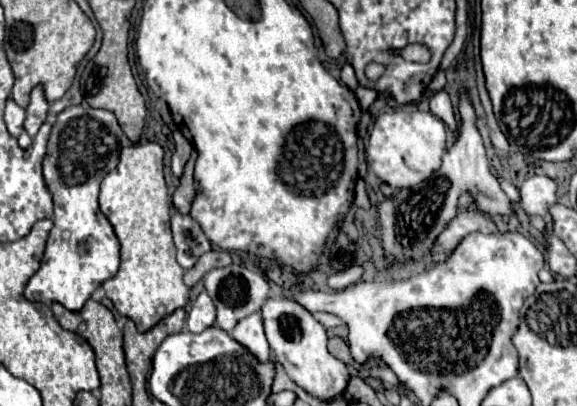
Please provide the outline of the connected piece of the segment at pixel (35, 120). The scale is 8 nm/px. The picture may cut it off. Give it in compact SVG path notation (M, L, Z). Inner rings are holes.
M34 87L30 93L30 103L26 107L26 121L24 121L24 129L28 131L30 137L34 137L40 129L40 125L46 121L46 113L48 113L48 101L44 97L42 87Z

